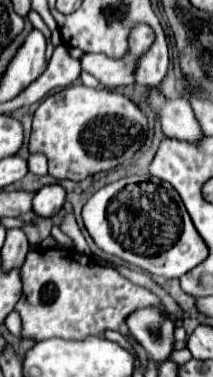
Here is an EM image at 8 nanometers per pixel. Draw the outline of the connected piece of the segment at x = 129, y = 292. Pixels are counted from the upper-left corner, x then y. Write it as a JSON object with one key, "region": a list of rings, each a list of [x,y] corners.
{"region":[[[52,247],[42,251],[30,251],[22,265],[22,283],[24,283],[24,295],[16,303],[16,311],[20,311],[22,317],[22,339],[34,339],[34,341],[52,337],[84,339],[86,335],[102,335],[106,329],[114,329],[122,335],[128,335],[128,329],[124,325],[124,317],[128,317],[128,313],[144,305],[160,305],[154,293],[150,293],[144,287],[132,285],[116,269],[102,267],[92,257],[76,253],[76,249]]]}

